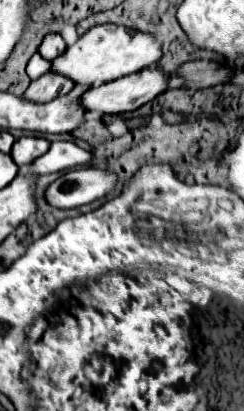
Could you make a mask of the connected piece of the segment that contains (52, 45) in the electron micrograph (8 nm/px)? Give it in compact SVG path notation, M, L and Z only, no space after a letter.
M50 34L50 36L46 36L44 38L44 42L40 44L40 48L38 48L38 52L46 58L46 60L54 60L54 58L58 58L62 52L66 50L66 42L64 42L64 38L60 36L60 34Z

